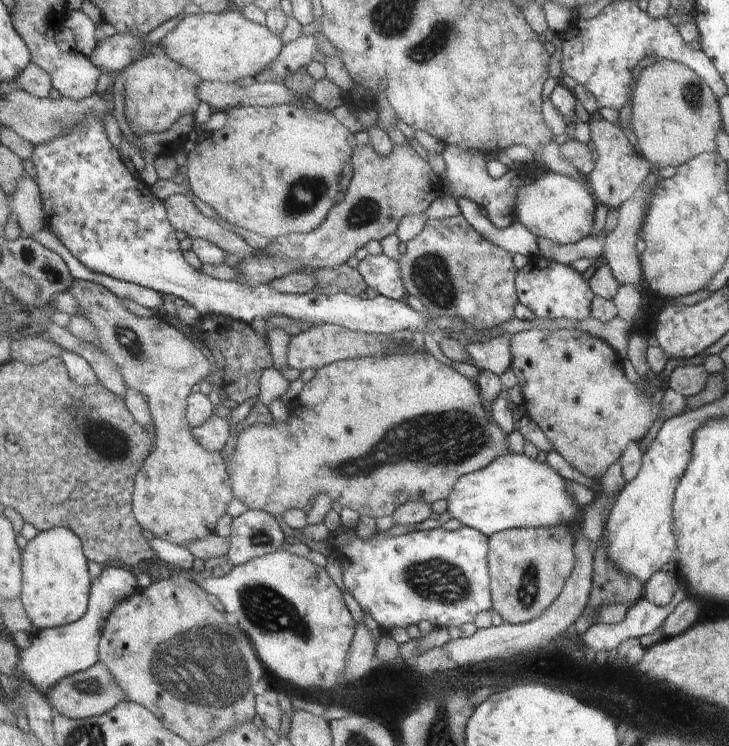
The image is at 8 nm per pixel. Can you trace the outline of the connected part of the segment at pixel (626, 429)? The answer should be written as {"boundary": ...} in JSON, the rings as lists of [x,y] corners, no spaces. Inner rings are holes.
{"boundary":[[[523,330],[509,336],[509,370],[515,376],[528,417],[545,436],[563,460],[587,478],[600,478],[607,468],[618,461],[631,441],[638,442],[657,418],[659,407],[650,404],[638,388],[625,379],[618,355],[588,333],[571,330]]]}

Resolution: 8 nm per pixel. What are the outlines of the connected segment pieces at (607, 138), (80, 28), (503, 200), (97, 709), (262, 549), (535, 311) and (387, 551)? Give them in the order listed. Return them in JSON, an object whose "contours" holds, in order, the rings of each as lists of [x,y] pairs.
{"contours":[[[[601,118],[589,120],[587,123],[597,159],[585,179],[597,203],[617,209],[633,194],[633,190],[639,187],[647,174],[651,172],[651,167],[649,162],[634,150],[617,124],[611,124]]],[[[79,9],[77,11],[67,11],[67,24],[64,27],[72,30],[77,51],[87,57],[93,57],[98,44],[97,24]]],[[[444,144],[441,155],[446,166],[442,179],[445,192],[453,198],[465,198],[485,208],[487,221],[495,228],[506,228],[514,223],[513,196],[517,186],[521,186],[521,178],[529,170],[511,169],[503,177],[493,180],[487,174],[487,160],[484,158],[486,154],[479,150],[465,150],[453,144]]],[[[102,663],[95,664],[95,666],[91,666],[88,670],[65,676],[63,680],[59,680],[47,692],[47,696],[55,713],[61,714],[69,719],[82,720],[105,714],[111,708],[115,708],[119,702],[129,700],[127,694],[115,682],[113,674]]],[[[250,509],[232,520],[228,566],[243,565],[267,554],[282,551],[286,535],[270,513]]],[[[531,257],[528,262],[529,265],[521,267],[515,276],[515,289],[518,290],[519,303],[529,308],[533,317],[541,320],[571,321],[583,321],[590,317],[593,294],[581,273],[570,266],[542,257]]],[[[462,527],[459,530],[443,530],[443,528],[409,532],[401,536],[389,535],[385,530],[375,530],[369,538],[364,539],[355,534],[355,538],[349,542],[349,544],[341,544],[341,546],[335,546],[332,549],[333,558],[339,559],[341,566],[343,566],[343,580],[344,586],[347,592],[355,598],[357,603],[362,608],[363,612],[369,612],[373,616],[375,622],[381,626],[386,632],[387,630],[393,630],[393,628],[407,628],[407,626],[416,626],[423,621],[432,623],[435,627],[461,627],[466,622],[473,623],[477,614],[481,614],[483,610],[489,610],[492,606],[490,603],[490,572],[487,570],[487,536],[479,530],[474,530],[470,527]]]]}

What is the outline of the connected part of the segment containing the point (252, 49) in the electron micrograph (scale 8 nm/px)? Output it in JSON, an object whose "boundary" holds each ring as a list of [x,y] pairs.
{"boundary":[[[238,8],[221,13],[185,16],[181,24],[163,38],[158,50],[197,72],[203,81],[231,84],[247,76],[255,79],[261,72],[271,68],[271,64],[275,64],[275,60],[281,56],[285,45],[280,34],[275,34],[267,24],[249,20]]]}

